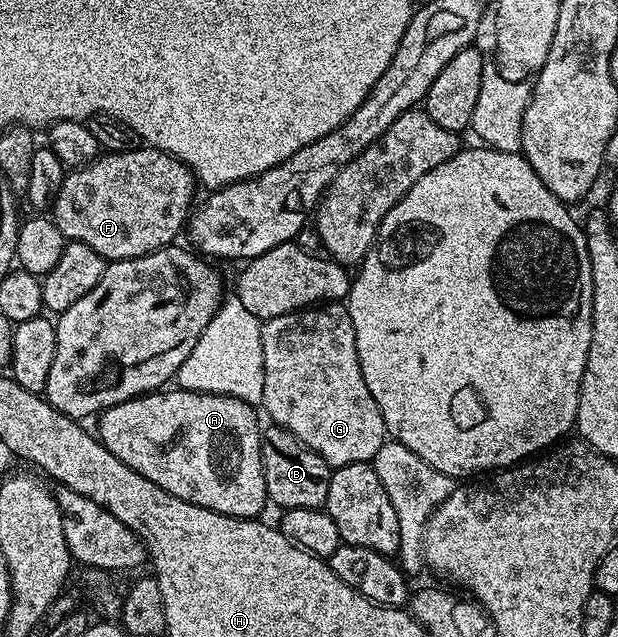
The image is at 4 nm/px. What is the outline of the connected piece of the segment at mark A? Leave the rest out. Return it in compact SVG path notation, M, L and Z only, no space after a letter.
M160 389L154 393L138 395L136 399L118 403L107 411L102 412L97 419L97 422L99 422L97 438L103 442L105 449L109 449L109 453L113 453L113 457L117 457L125 465L129 465L129 469L141 473L141 477L149 477L149 481L153 481L153 485L161 485L161 489L173 493L173 497L181 497L181 501L189 501L193 505L201 505L201 509L216 511L234 519L259 519L262 516L262 511L269 507L269 500L267 497L267 486L265 485L263 462L261 461L263 432L261 430L261 422L259 423L258 417L255 416L256 408L237 397L229 397L228 395L214 395L213 393L185 391L182 389L167 390L171 389Z

